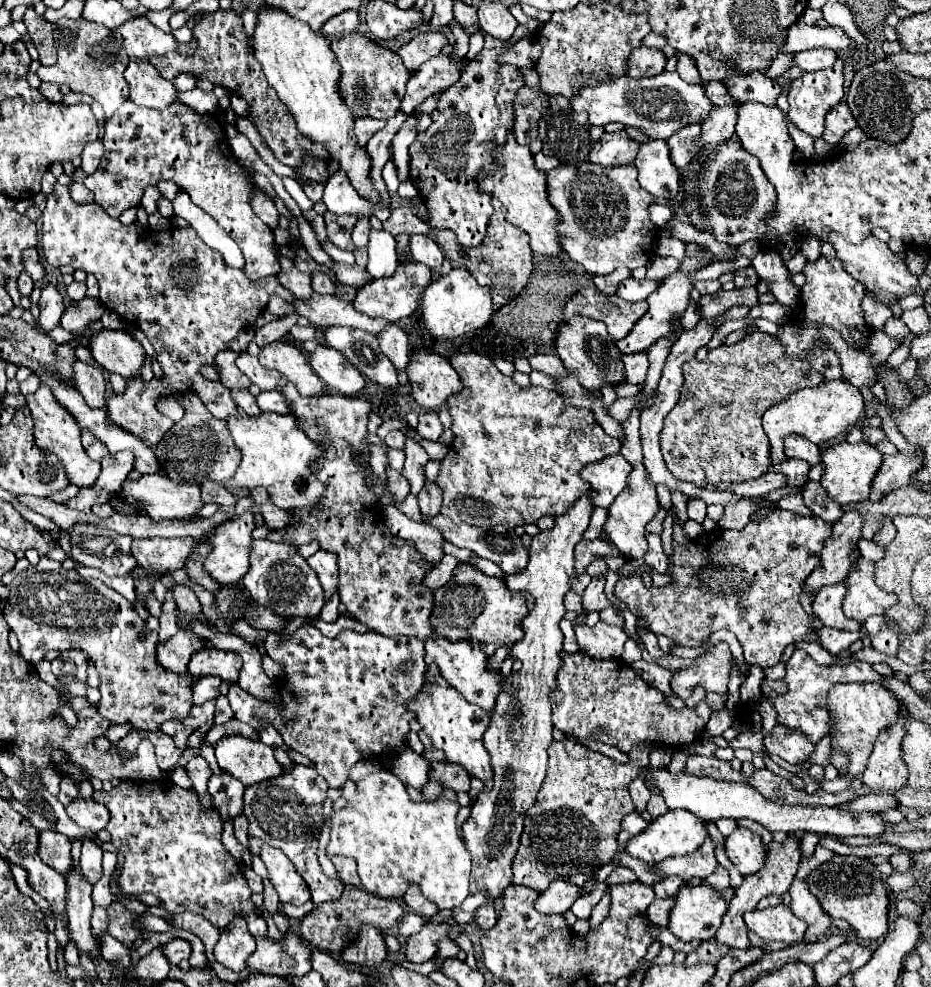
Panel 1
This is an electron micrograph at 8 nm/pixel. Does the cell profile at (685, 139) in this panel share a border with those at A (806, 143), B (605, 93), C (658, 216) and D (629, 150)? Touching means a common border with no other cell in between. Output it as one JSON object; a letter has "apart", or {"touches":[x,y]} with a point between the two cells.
{"A":"apart","B":{"touches":[680,128]},"C":"apart","D":"apart"}

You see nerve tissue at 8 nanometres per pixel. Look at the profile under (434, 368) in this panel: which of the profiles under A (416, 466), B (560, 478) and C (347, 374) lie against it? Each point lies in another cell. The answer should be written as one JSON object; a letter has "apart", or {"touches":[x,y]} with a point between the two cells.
{"A":"apart","B":{"touches":[459,379]},"C":"apart"}

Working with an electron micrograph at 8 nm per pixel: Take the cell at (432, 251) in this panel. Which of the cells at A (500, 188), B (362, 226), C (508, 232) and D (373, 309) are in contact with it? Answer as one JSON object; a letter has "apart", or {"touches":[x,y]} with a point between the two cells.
{"A":"apart","B":"apart","C":{"touches":[438,244]},"D":{"touches":[426,266]}}

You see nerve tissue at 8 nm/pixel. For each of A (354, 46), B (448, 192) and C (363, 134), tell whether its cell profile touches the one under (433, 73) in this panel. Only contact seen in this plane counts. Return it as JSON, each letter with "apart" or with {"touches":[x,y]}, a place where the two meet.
{"A":{"touches":[405,90]},"B":{"touches":[457,80]},"C":"apart"}

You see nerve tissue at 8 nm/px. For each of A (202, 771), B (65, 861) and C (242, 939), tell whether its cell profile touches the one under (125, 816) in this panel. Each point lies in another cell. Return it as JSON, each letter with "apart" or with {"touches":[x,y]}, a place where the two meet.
{"A":{"touches":[199,799]},"B":"apart","C":{"touches":[246,925]}}

